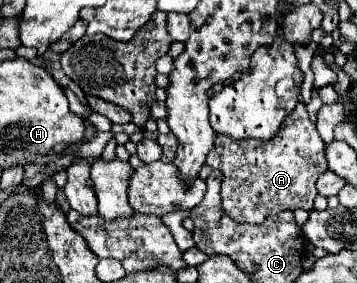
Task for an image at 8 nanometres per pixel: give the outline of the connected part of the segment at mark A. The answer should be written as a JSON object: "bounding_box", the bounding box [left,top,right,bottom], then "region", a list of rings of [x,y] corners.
{"bounding_box":[207,102,327,224],"region":[[[301,102],[287,120],[283,120],[279,132],[271,140],[229,140],[217,136],[215,146],[207,156],[207,164],[223,174],[223,210],[233,220],[247,224],[259,224],[267,216],[275,216],[283,210],[313,210],[313,200],[317,196],[315,182],[323,172],[327,172],[325,144]]]}

